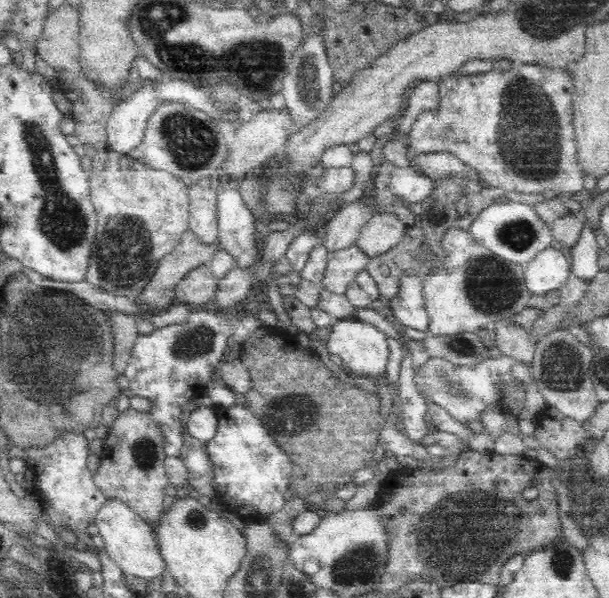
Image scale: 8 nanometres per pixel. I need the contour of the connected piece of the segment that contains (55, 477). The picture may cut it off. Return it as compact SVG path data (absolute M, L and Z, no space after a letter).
M67 433L46 447L30 448L25 451L32 458L30 468L37 474L38 490L40 490L43 499L48 499L48 502L50 502L50 506L45 512L50 518L49 522L53 522L56 526L65 527L68 530L85 530L90 523L93 523L93 516L95 516L95 510L99 508L99 504L105 500L103 491L95 485L93 479L89 476L86 461L89 454L88 440L85 436L82 433Z

